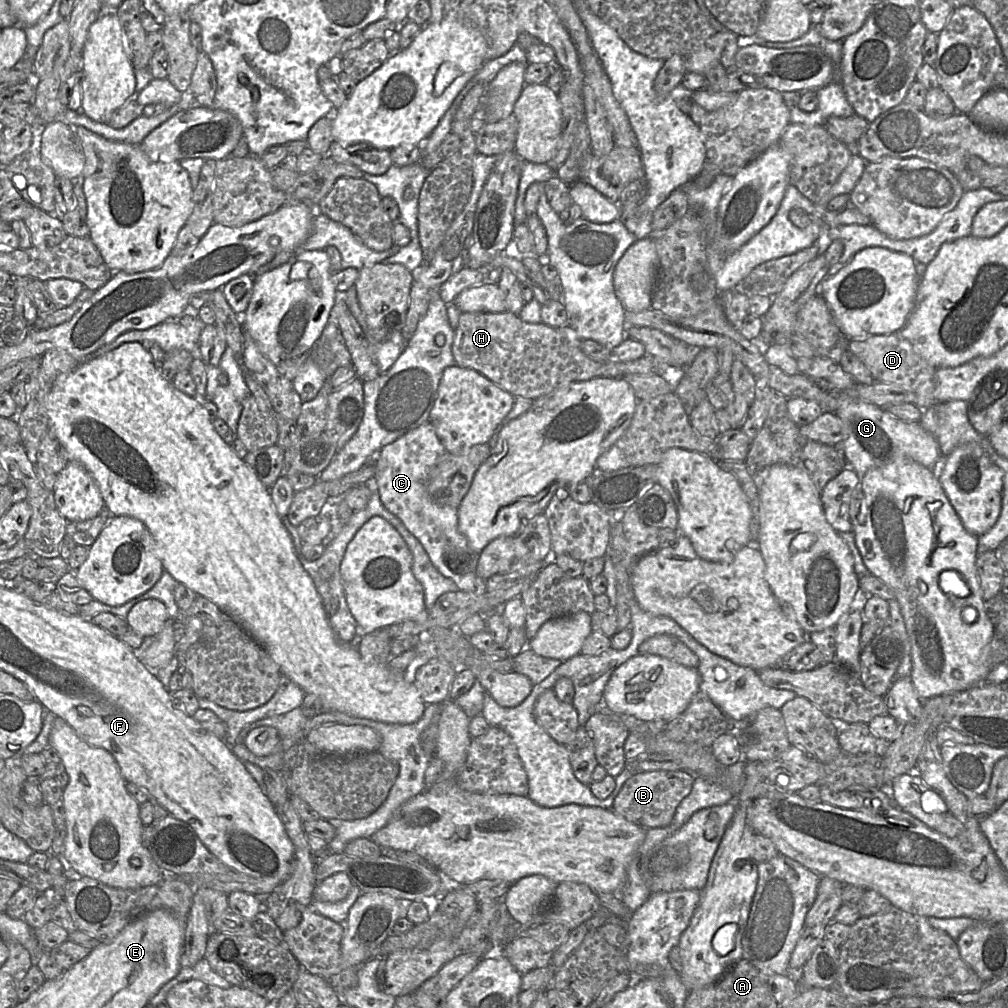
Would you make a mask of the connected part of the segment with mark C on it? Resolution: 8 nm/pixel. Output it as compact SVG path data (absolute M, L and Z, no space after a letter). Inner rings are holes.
M428 421L410 430L394 442L382 447L377 455L374 483L384 507L395 515L413 534L427 552L432 564L446 578L451 579L463 592L482 595L486 593L486 580L477 575L479 554L468 545L466 537L458 529L458 508L439 506L428 495L426 484L430 470L446 452L434 427Z

